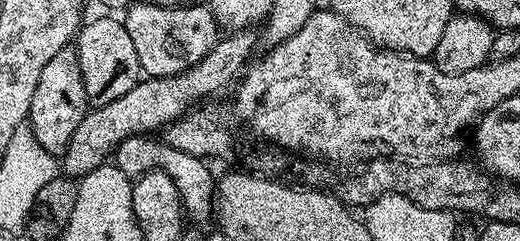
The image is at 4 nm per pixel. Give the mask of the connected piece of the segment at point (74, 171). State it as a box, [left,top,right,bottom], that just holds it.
[61,29,257,178]

